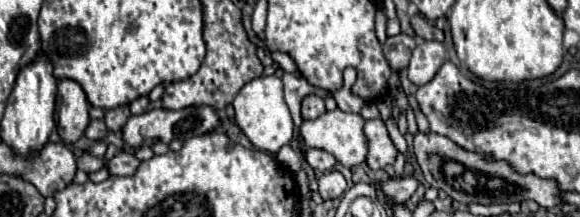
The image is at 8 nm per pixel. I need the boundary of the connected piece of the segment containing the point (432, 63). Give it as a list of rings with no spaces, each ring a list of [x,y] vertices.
[[[421,40],[411,56],[411,62],[407,66],[409,70],[409,80],[415,86],[423,86],[429,80],[433,80],[433,76],[437,74],[437,70],[443,64],[443,56],[445,56],[445,48],[441,42],[435,40]]]

